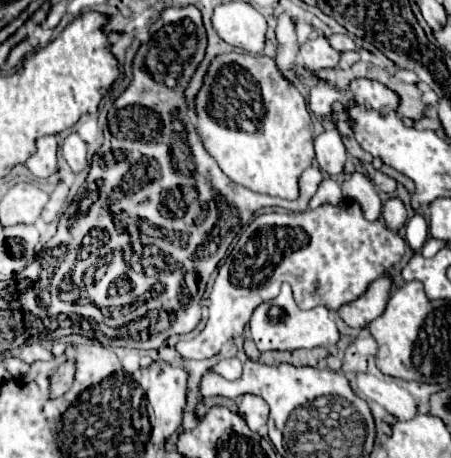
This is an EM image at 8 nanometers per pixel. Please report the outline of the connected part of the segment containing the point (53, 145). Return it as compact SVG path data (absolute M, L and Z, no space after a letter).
M53 135L37 139L37 151L25 163L27 169L39 179L53 175L57 171L57 147L59 147L59 141Z

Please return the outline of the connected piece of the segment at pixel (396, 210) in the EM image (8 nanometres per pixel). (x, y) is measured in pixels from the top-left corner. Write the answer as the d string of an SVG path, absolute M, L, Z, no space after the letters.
M391 197L383 205L383 219L391 231L399 231L407 223L407 209L405 209L403 201L397 197Z

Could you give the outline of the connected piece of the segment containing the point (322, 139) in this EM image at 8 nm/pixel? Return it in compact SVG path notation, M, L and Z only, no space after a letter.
M327 129L319 137L315 137L315 159L321 171L329 175L341 175L347 159L347 151L343 147L341 135L337 129Z

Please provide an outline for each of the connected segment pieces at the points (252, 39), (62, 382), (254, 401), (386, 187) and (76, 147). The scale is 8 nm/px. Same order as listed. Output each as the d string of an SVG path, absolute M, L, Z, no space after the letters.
M231 1L217 5L211 23L217 35L233 47L241 47L253 55L261 53L265 47L267 21L249 3Z
M69 361L57 369L57 373L53 375L53 397L61 397L61 393L69 389L69 385L73 383L73 375L75 375L75 365Z
M243 395L241 403L239 403L239 413L241 417L247 421L247 425L253 431L259 431L265 423L267 423L267 415L269 415L269 405L265 403L263 397L259 395Z
M375 171L375 175L373 175L373 179L371 179L375 185L377 185L377 189L379 191L383 191L383 193L393 193L395 191L395 187L397 187L397 183L395 183L395 179L391 179L391 177L387 177L385 173L381 173L381 171Z
M71 133L65 141L63 141L63 147L61 147L61 153L65 157L65 161L69 163L69 167L79 173L87 167L87 143L77 135L77 133Z

